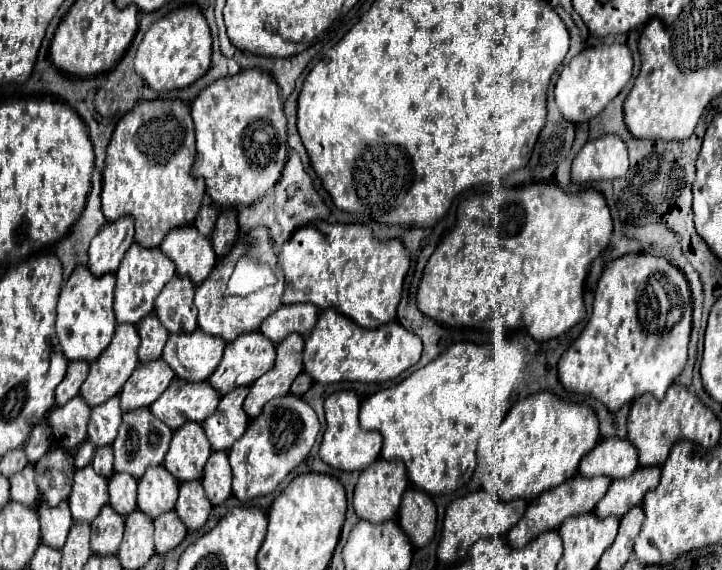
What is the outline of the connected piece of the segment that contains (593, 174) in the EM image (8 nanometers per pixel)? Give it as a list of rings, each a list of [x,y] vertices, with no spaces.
[[[600,136],[588,140],[572,162],[572,182],[616,180],[628,172],[626,144],[618,136]]]

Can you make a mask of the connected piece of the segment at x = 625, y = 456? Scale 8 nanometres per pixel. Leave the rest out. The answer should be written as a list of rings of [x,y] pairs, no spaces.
[[[606,438],[600,440],[596,448],[582,458],[578,474],[584,478],[608,476],[616,480],[616,478],[628,478],[636,468],[638,468],[636,448],[628,440]]]

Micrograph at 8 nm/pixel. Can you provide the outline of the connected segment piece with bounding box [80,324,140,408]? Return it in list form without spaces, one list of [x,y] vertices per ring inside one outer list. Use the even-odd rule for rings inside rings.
[[[118,324],[116,326],[112,342],[100,354],[100,358],[90,364],[90,374],[84,382],[84,386],[80,388],[80,394],[88,402],[88,406],[94,408],[94,406],[106,402],[108,398],[120,394],[124,382],[130,378],[130,374],[138,366],[138,344],[140,344],[140,338],[138,338],[138,332],[136,332],[134,326],[128,326],[128,324]]]

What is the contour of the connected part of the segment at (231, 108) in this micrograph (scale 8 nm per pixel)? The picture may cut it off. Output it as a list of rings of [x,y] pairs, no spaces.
[[[252,68],[212,82],[192,102],[192,120],[196,130],[196,160],[192,166],[192,176],[204,178],[206,192],[214,204],[224,208],[252,206],[276,186],[288,160],[288,132],[278,84],[270,74]]]

